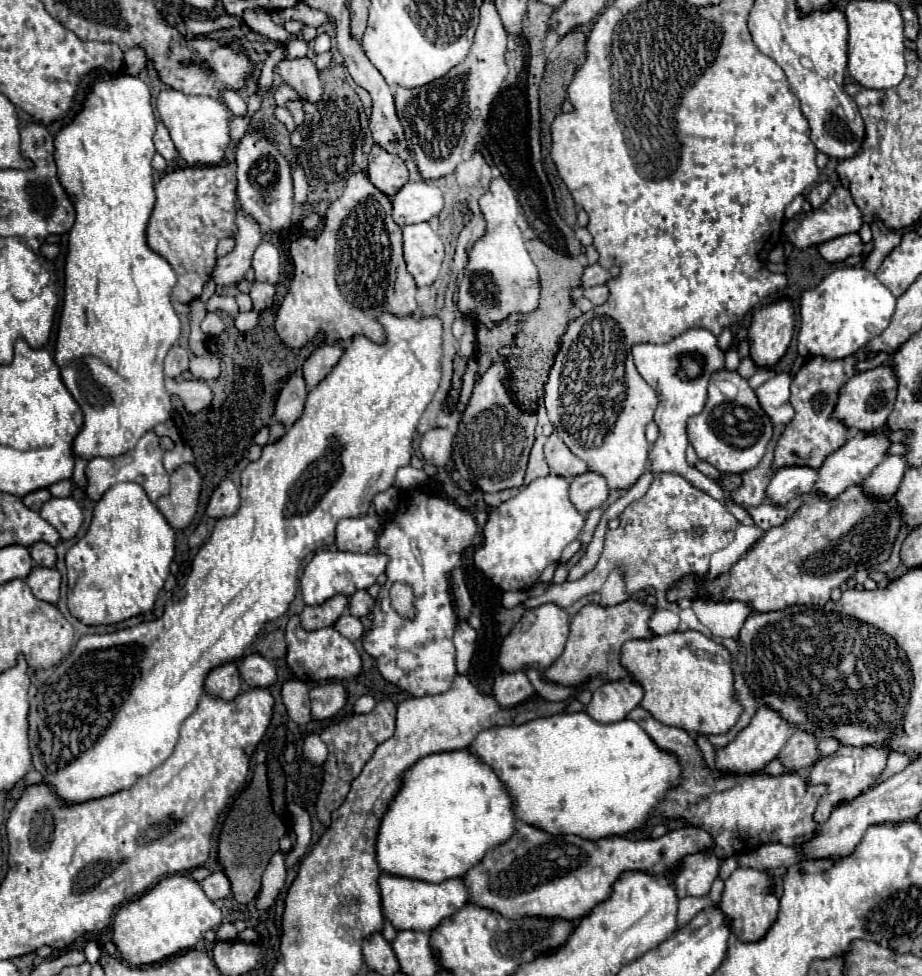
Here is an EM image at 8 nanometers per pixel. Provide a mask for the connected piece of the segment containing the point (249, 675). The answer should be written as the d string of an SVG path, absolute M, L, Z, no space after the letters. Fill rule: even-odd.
M249 654L247 658L243 658L239 662L239 672L251 688L269 688L277 680L275 666L259 654Z

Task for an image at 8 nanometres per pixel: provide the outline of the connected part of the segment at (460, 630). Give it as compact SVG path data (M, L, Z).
M459 622L453 642L457 648L457 672L465 674L475 650L475 640L477 640L477 632L467 624L467 622Z

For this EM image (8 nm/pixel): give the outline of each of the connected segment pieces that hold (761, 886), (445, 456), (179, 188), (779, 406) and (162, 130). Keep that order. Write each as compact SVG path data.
M737 868L725 882L719 908L733 920L733 932L739 942L759 942L777 920L779 900L771 892L771 880L767 872L753 868Z
M433 428L423 434L421 438L421 454L425 462L443 468L451 458L451 444L453 434L447 428Z
M235 164L225 166L193 166L165 174L155 184L155 208L147 226L147 242L159 252L177 272L173 298L179 302L193 302L201 296L205 282L215 268L215 246L223 238L237 234L237 178Z
M781 372L763 382L755 392L761 408L771 418L773 424L789 424L795 416L789 402L789 384L793 380L791 372Z
M159 120L157 122L157 132L155 132L155 148L157 148L157 152L167 160L167 162L171 162L171 160L175 160L177 158L177 148L175 148L175 144L173 144L173 140L171 140L171 136L169 136L169 130L167 130L167 126Z

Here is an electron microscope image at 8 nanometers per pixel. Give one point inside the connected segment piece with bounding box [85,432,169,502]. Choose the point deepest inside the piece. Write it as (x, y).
(142, 465)

